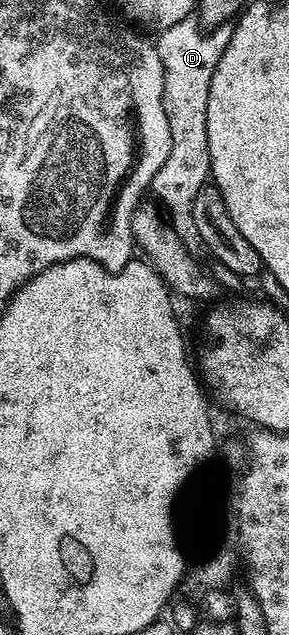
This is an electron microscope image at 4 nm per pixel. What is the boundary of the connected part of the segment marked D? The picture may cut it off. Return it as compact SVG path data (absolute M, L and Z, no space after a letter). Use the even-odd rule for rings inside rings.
M188 16L183 18L183 22L175 22L175 26L164 29L158 35L161 37L156 37L155 40L157 53L165 71L161 101L165 107L173 141L171 154L167 154L167 162L163 162L159 174L155 174L151 188L152 191L157 191L156 199L171 217L171 222L181 240L190 246L196 246L203 235L203 229L195 218L193 207L199 190L206 187L211 176L207 146L207 94L211 90L215 66L232 33L233 28L229 26L202 30L198 21L193 16Z

